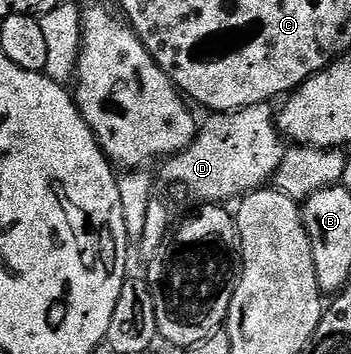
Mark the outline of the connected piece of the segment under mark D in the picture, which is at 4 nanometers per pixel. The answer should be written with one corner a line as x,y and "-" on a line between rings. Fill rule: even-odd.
265,102
235,112
210,113
209,118
200,123
194,142
162,163
162,180
185,188
199,202
218,204
264,187
274,177
286,151
274,122
274,107
271,107

